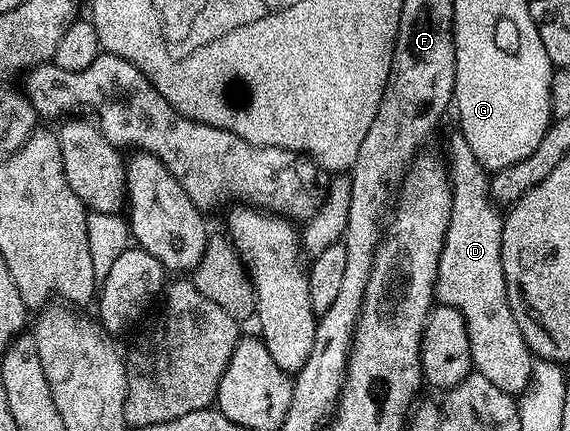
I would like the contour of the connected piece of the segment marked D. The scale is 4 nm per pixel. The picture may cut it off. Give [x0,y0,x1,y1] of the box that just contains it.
[436,130,535,394]

